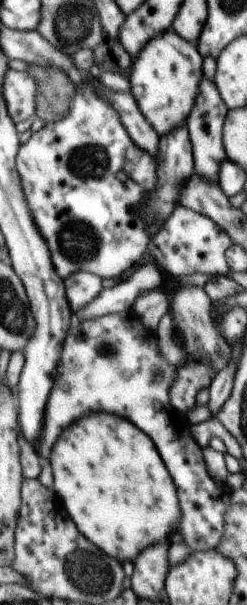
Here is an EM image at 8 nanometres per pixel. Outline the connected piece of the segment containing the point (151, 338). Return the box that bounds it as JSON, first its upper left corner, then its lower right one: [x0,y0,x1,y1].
[36,311,231,551]

